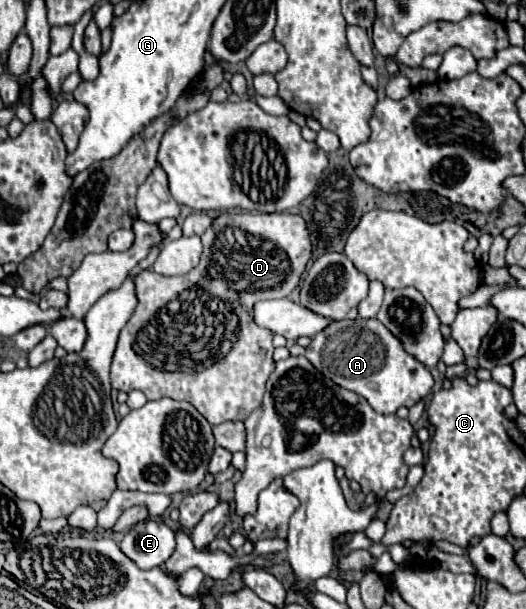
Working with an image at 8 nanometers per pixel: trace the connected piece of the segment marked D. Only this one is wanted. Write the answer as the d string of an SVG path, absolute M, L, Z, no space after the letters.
M222 212L202 234L204 252L200 264L182 276L160 276L144 270L136 276L138 306L120 332L112 360L112 388L142 390L148 400L170 396L190 402L210 424L246 420L264 396L264 384L274 370L272 332L252 322L252 302L286 298L300 280L310 258L310 242L304 220L298 214Z

